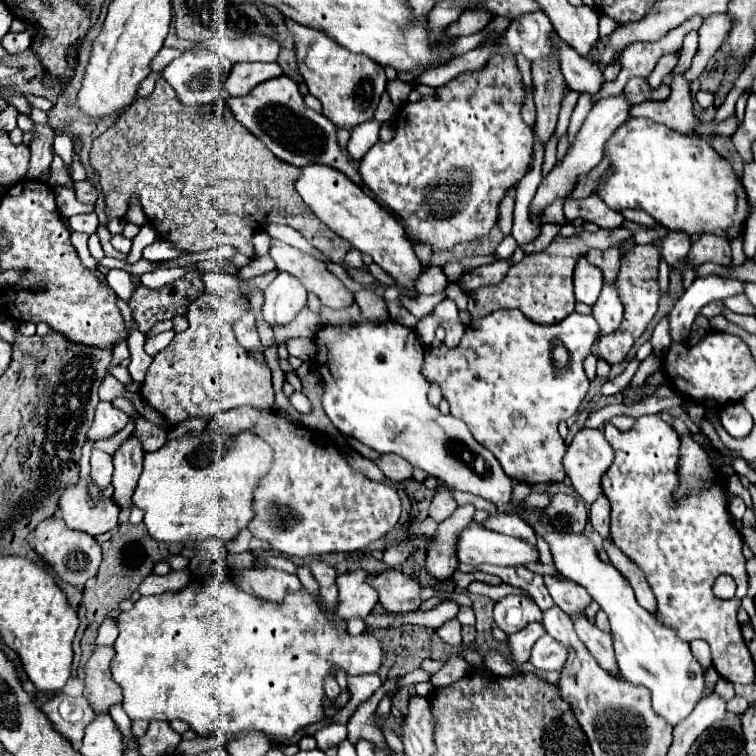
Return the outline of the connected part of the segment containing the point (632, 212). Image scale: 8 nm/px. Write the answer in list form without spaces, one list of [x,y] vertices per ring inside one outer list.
[[[626,209],[622,211],[626,220],[646,226],[648,229],[658,229],[660,226],[656,221],[641,209]]]

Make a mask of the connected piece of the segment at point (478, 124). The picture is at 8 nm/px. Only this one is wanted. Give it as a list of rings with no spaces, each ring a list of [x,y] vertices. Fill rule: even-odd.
[[[491,57],[486,67],[482,69],[482,73],[460,73],[458,77],[454,77],[450,83],[442,85],[436,89],[434,97],[422,97],[416,103],[404,103],[398,111],[398,123],[396,123],[396,135],[392,141],[382,143],[378,141],[360,161],[360,175],[364,179],[364,185],[380,199],[380,203],[384,203],[384,207],[388,207],[390,211],[394,211],[396,215],[402,217],[406,235],[410,239],[418,239],[418,241],[426,241],[436,249],[450,249],[460,241],[470,241],[476,237],[486,235],[494,223],[498,221],[498,205],[502,201],[502,197],[506,195],[506,191],[510,187],[516,187],[518,181],[524,177],[530,161],[532,161],[532,145],[534,145],[534,131],[532,127],[528,127],[522,117],[520,117],[520,107],[524,101],[524,89],[522,89],[522,77],[516,69],[516,61],[512,61],[512,57]]]

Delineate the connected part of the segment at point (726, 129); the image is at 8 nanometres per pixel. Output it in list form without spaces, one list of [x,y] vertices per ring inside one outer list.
[[[732,115],[732,117],[728,117],[726,121],[722,121],[722,123],[704,123],[702,127],[700,127],[700,133],[702,135],[712,135],[712,133],[716,133],[716,135],[726,135],[726,137],[732,137],[734,133],[736,133],[736,129],[738,129],[738,117],[736,115]]]

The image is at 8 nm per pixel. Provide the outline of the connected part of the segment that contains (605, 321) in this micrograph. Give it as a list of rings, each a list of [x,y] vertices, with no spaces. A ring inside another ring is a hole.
[[[616,281],[612,283],[604,283],[602,293],[594,305],[592,315],[596,317],[598,325],[600,325],[600,335],[608,335],[612,333],[620,323],[622,323],[622,315],[624,315],[624,305],[620,301],[620,293],[616,287]]]

